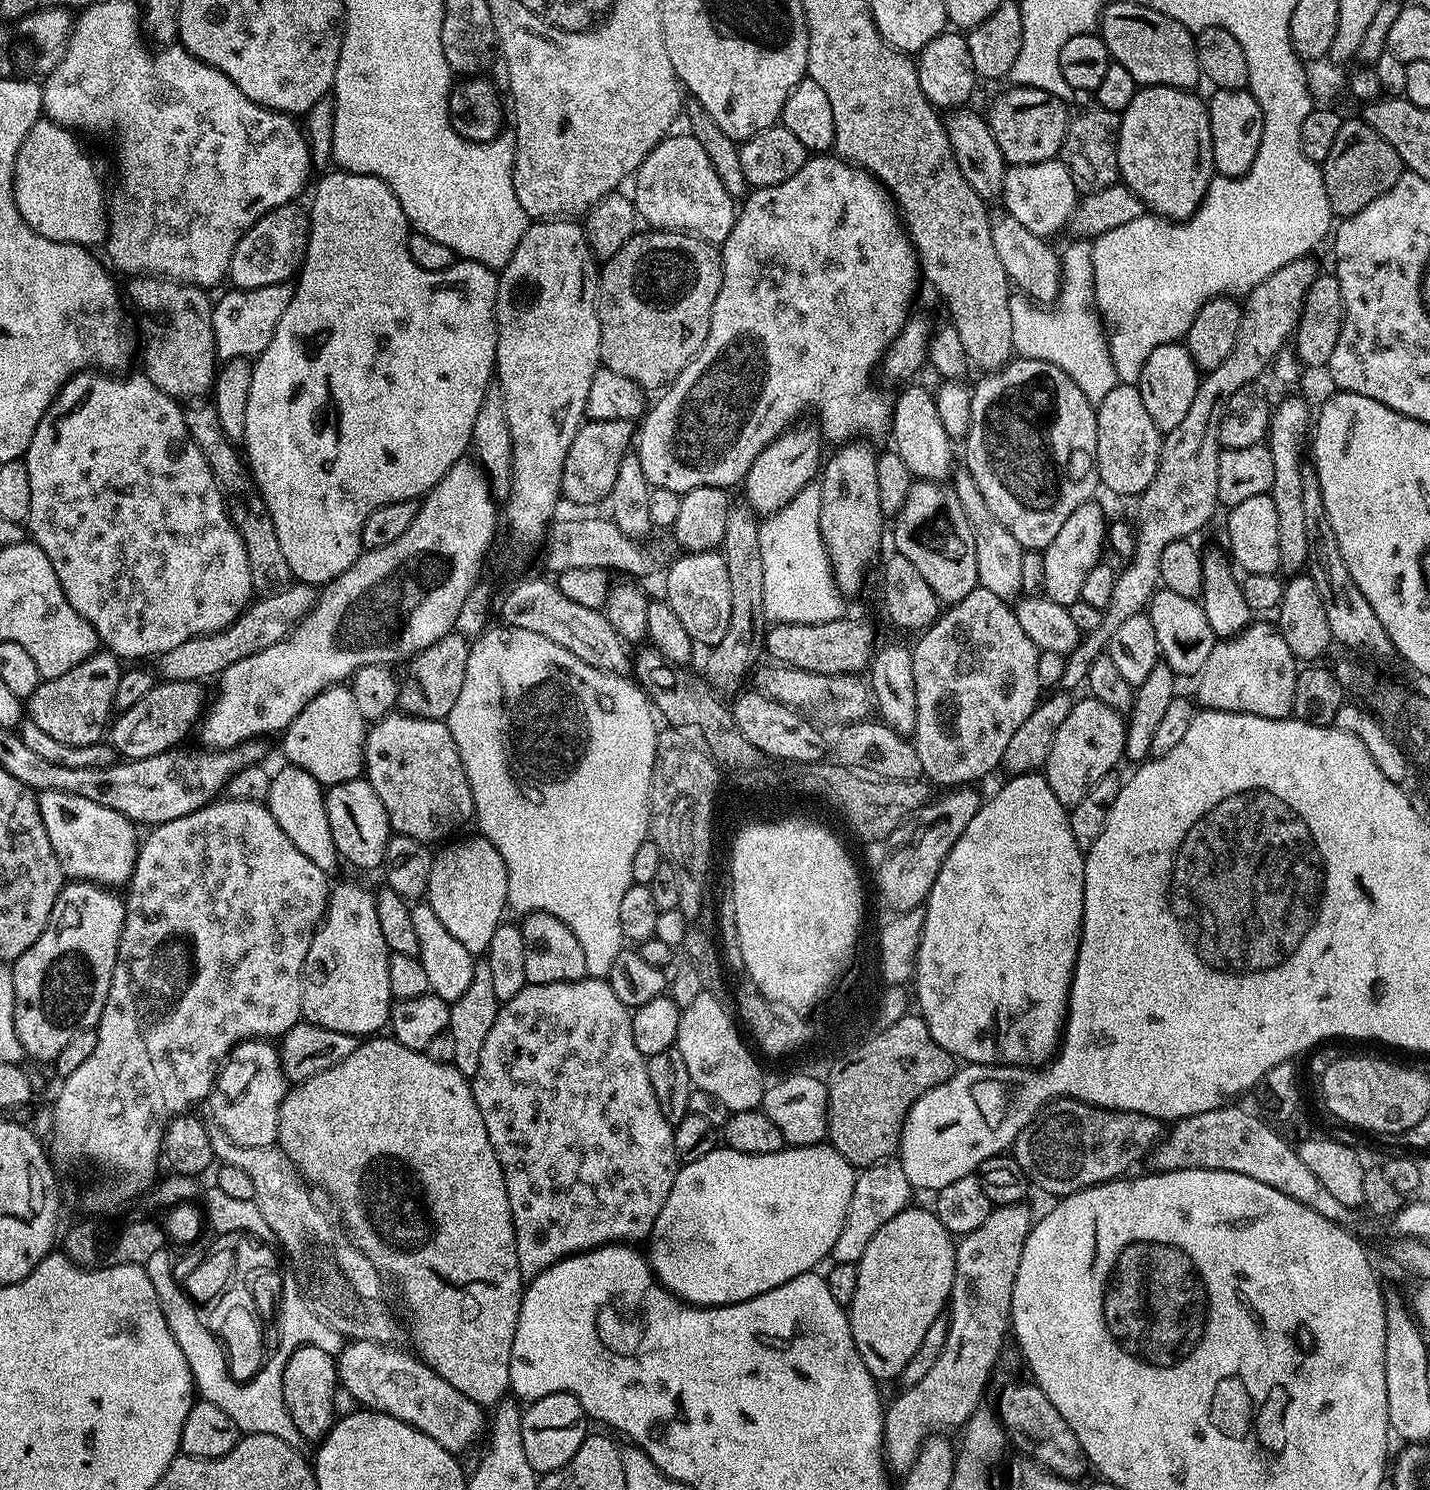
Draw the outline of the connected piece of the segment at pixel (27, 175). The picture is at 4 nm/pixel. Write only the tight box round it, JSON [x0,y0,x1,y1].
[14,118,110,249]

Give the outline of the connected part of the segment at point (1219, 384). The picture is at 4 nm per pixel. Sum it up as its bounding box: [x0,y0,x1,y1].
[1059,256,1320,690]

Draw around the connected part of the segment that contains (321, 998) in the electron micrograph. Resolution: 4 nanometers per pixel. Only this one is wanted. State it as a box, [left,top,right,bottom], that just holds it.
[302,880,394,1037]

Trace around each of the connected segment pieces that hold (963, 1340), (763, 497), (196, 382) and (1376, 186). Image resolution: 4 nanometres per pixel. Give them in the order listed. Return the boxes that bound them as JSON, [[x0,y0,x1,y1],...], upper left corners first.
[[884,1202,1034,1474],[742,418,822,517],[126,275,218,402],[1322,118,1406,218]]

